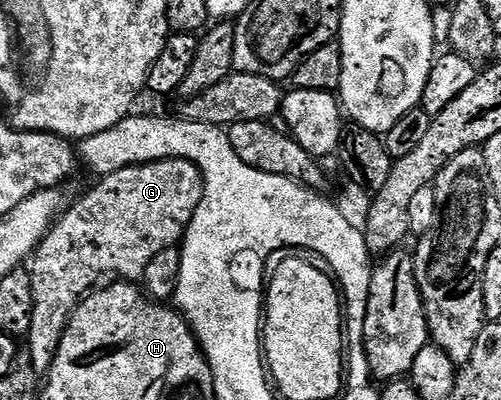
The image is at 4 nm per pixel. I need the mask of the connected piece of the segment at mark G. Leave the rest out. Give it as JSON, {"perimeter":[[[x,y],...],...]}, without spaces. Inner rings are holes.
{"perimeter":[[[155,160],[151,164],[134,164],[131,168],[122,168],[102,177],[98,183],[96,188],[89,189],[72,208],[70,205],[56,219],[51,231],[30,257],[35,326],[66,325],[67,317],[74,312],[79,301],[108,278],[142,277],[147,263],[180,239],[195,216],[197,206],[203,201],[203,173],[190,160]]]}

